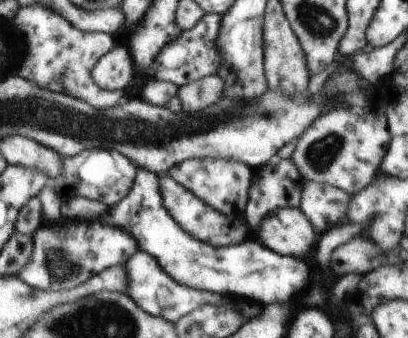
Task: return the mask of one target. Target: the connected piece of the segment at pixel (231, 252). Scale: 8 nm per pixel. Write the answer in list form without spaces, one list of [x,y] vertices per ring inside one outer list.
[[[140,168],[136,172],[134,184],[130,192],[118,204],[110,206],[101,216],[102,222],[108,222],[114,228],[124,230],[126,234],[134,237],[140,250],[148,252],[156,262],[168,272],[174,280],[182,286],[213,293],[224,293],[238,298],[248,296],[256,302],[286,302],[296,292],[300,292],[308,280],[310,270],[304,260],[294,260],[288,256],[278,256],[258,242],[244,242],[240,246],[228,248],[214,248],[202,244],[200,240],[192,238],[168,216],[162,194],[160,194],[160,180],[154,172]]]

